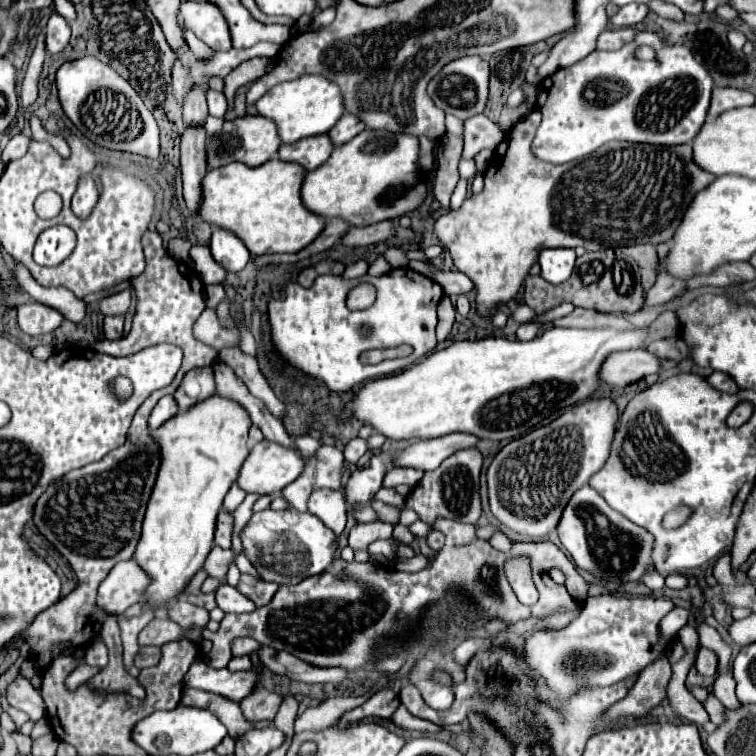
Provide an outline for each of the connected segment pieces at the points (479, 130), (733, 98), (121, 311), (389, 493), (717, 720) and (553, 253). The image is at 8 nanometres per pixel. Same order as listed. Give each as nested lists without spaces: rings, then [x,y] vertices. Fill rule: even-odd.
[[[475,115],[465,121],[465,147],[461,159],[473,159],[483,149],[495,149],[503,139],[497,123],[485,115]]]
[[[713,87],[709,113],[721,113],[731,107],[743,107],[753,103],[755,103],[755,95],[749,91],[735,89],[735,87]]]
[[[121,291],[111,297],[105,297],[99,307],[103,315],[125,315],[131,303],[131,291]]]
[[[381,487],[381,489],[377,491],[377,495],[375,495],[375,499],[381,499],[381,501],[389,501],[389,503],[405,502],[405,497],[397,493],[395,489],[387,489],[387,487]]]
[[[709,695],[709,699],[707,699],[703,705],[705,705],[711,721],[713,721],[715,725],[721,725],[723,719],[725,719],[725,707],[723,707],[723,703],[717,701],[713,695]]]
[[[543,249],[539,253],[541,277],[551,283],[563,283],[573,271],[575,251],[573,249]]]

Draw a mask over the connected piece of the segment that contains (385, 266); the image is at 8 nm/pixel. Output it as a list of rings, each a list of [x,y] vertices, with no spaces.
[[[379,255],[376,260],[369,266],[368,274],[372,276],[381,276],[391,270],[391,266],[384,259],[383,255]]]

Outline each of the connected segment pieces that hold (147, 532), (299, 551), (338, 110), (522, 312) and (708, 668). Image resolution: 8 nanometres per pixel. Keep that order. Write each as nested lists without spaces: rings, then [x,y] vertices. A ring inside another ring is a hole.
[[[215,393],[215,397],[207,397],[207,399],[199,401],[199,405],[191,405],[191,409],[179,411],[177,415],[173,415],[169,421],[165,421],[159,429],[155,429],[151,433],[151,437],[159,445],[161,463],[159,463],[155,487],[153,487],[149,503],[147,503],[141,541],[133,555],[135,561],[153,579],[153,583],[147,587],[147,591],[143,595],[151,607],[169,609],[173,605],[173,601],[183,593],[187,581],[203,567],[203,561],[207,559],[207,555],[213,547],[217,513],[223,505],[227,491],[235,483],[243,461],[249,455],[249,447],[247,447],[249,427],[251,427],[249,413],[237,401],[223,399]]]
[[[265,509],[253,513],[247,527],[239,533],[243,543],[243,555],[255,567],[259,579],[277,585],[299,583],[305,577],[319,575],[333,561],[337,553],[337,537],[311,513],[301,513],[295,509],[273,511]]]
[[[307,75],[289,83],[275,85],[255,103],[255,107],[259,115],[271,119],[277,125],[277,133],[283,143],[295,143],[305,137],[327,133],[343,115],[343,95],[333,81]]]
[[[519,305],[519,307],[511,313],[511,317],[513,317],[517,323],[525,323],[525,321],[533,321],[533,319],[535,319],[535,313],[533,313],[533,309],[529,309],[527,305]]]
[[[701,647],[699,655],[697,655],[697,661],[695,661],[695,669],[703,677],[713,677],[717,673],[717,653]]]

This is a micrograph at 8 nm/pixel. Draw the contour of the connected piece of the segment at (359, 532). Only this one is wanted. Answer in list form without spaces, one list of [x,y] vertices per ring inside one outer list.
[[[373,521],[373,523],[357,523],[349,531],[349,547],[351,549],[367,549],[371,541],[377,539],[389,539],[393,533],[393,525]]]

